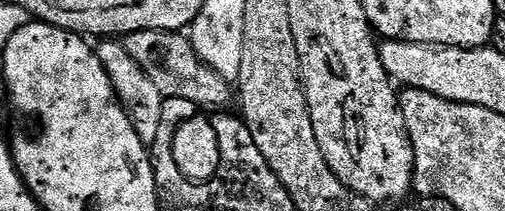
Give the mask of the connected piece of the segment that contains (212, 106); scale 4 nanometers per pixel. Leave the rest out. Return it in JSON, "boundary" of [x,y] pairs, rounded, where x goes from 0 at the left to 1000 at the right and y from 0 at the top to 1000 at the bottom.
{"boundary":[[[267,147],[244,185],[251,242],[279,303],[283,336],[315,412],[321,464],[352,460],[370,469],[390,498],[398,526],[438,526],[455,474],[463,474],[465,441],[455,389],[444,384],[426,332],[410,318],[394,280],[386,223],[376,204],[364,152],[339,147]]]}

